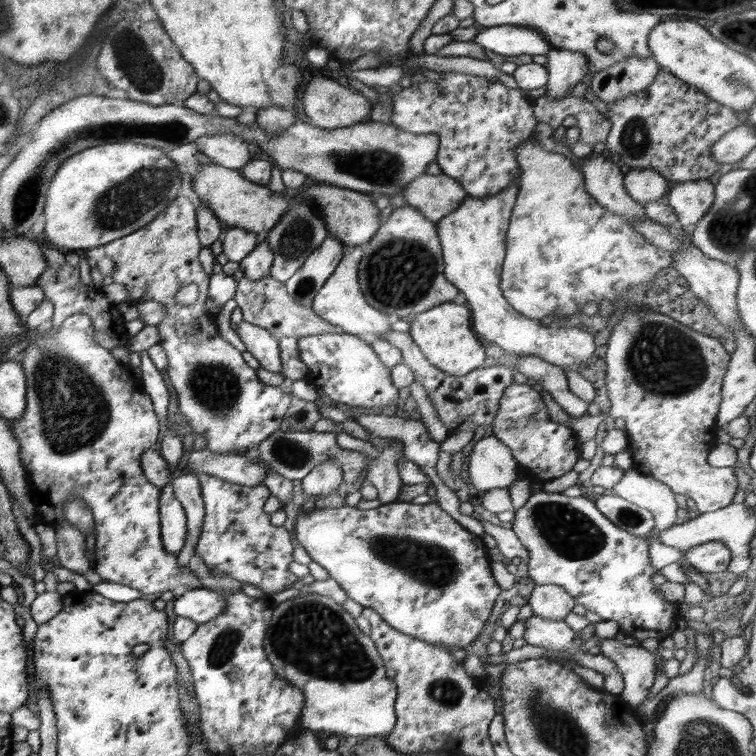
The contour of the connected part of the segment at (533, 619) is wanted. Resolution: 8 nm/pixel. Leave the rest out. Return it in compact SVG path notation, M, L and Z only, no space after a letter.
M533 614L524 621L526 630L524 640L526 644L542 646L546 649L557 650L564 653L566 657L572 657L574 653L580 651L580 639L578 633L570 628L562 620L546 620Z

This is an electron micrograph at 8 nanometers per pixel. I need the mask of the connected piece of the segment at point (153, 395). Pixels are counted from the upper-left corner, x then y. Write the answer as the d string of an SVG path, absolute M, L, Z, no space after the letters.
M147 350L141 351L139 355L141 356L141 365L139 367L143 374L141 380L143 389L150 396L150 399L152 399L155 412L158 415L167 415L168 402L170 400L166 382L162 374L160 374L160 370L154 366L152 360L148 357Z

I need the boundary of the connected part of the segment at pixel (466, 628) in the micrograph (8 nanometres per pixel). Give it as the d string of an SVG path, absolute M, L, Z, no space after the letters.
M396 500L369 510L361 510L357 507L344 505L340 508L328 507L308 513L302 512L301 507L294 527L296 540L298 540L300 546L306 549L306 552L308 552L314 562L318 562L320 566L323 566L328 571L329 575L345 590L348 597L363 607L375 610L392 628L404 632L408 636L424 640L424 642L430 642L433 645L444 644L444 646L454 646L454 648L466 648L468 644L472 644L484 630L484 624L486 624L486 620L488 620L492 612L492 606L494 606L498 594L502 592L502 589L496 583L494 575L492 575L491 552L488 551L486 544L482 541L482 537L462 527L454 518L450 517L448 513L439 507L437 501L419 505L410 501Z

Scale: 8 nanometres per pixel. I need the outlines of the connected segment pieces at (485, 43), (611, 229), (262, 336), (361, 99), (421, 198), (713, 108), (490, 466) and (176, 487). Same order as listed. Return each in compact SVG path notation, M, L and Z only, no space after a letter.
M502 24L481 28L472 39L478 45L504 56L547 54L551 49L546 37L532 27Z
M522 142L516 146L516 159L518 159L518 165L520 165L520 182L518 189L517 200L513 206L513 212L511 213L510 224L508 231L506 232L507 238L506 255L503 260L503 270L501 275L501 289L502 295L506 297L506 302L514 308L514 310L522 313L524 316L528 316L532 319L542 319L548 316L554 316L555 314L574 314L581 311L581 307L587 302L600 302L603 298L610 298L610 300L618 300L622 296L622 292L628 288L634 286L646 285L649 286L656 278L656 274L664 268L672 267L674 259L668 252L664 252L662 248L654 246L654 244L648 243L642 235L626 223L620 216L610 213L605 206L598 204L594 197L586 192L584 177L581 171L574 168L570 159L564 154L548 152L544 150L539 143Z
M244 320L234 326L234 329L246 347L246 351L260 362L262 369L282 372L279 342L271 332Z
M322 77L312 78L302 87L302 110L308 116L310 124L326 130L344 128L346 126L360 123L366 116L370 115L373 103L360 91L340 85L334 79Z
M429 171L404 188L401 202L436 224L457 210L468 196L466 189L456 179L444 173L433 174Z
M660 70L654 81L645 89L612 103L606 103L606 106L608 106L608 120L612 124L605 140L606 152L631 169L654 169L672 183L710 181L710 176L714 176L723 165L712 157L710 148L726 132L734 130L740 124L741 118L739 112L733 108L715 102L704 92L700 92L696 86L680 80L666 70Z
M488 434L478 440L469 456L469 477L472 484L479 491L486 493L490 490L505 489L510 491L511 485L517 482L518 477L518 462L514 460L510 448L506 444L502 444L496 436Z
M194 473L172 478L174 496L182 503L187 516L187 532L184 546L178 553L178 563L188 565L191 556L194 556L194 548L202 534L202 522L204 522L204 502L200 493L198 476Z

